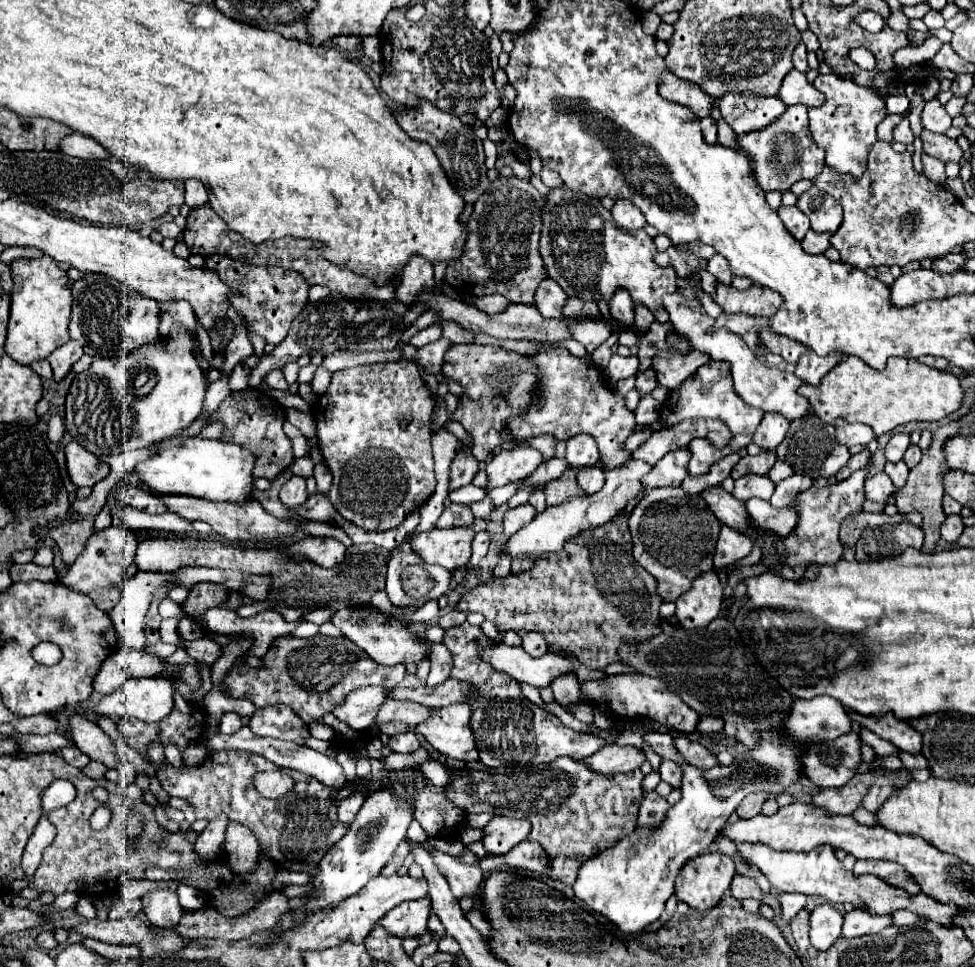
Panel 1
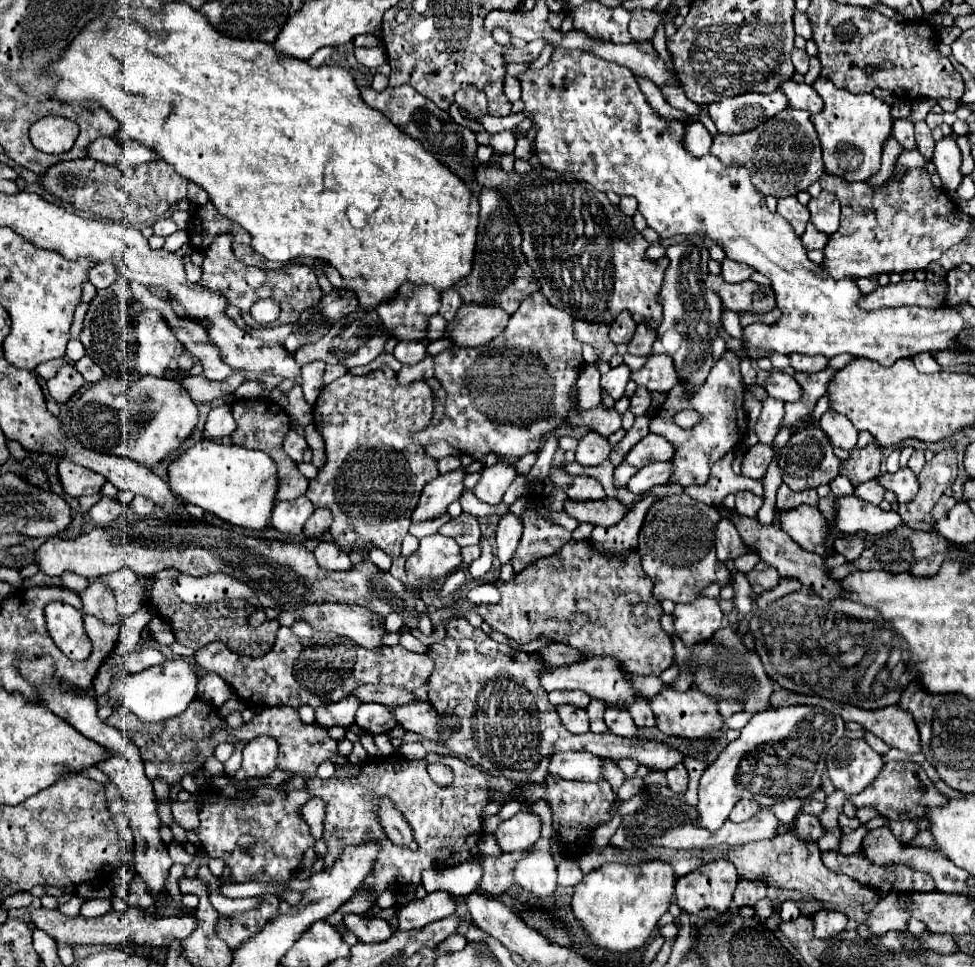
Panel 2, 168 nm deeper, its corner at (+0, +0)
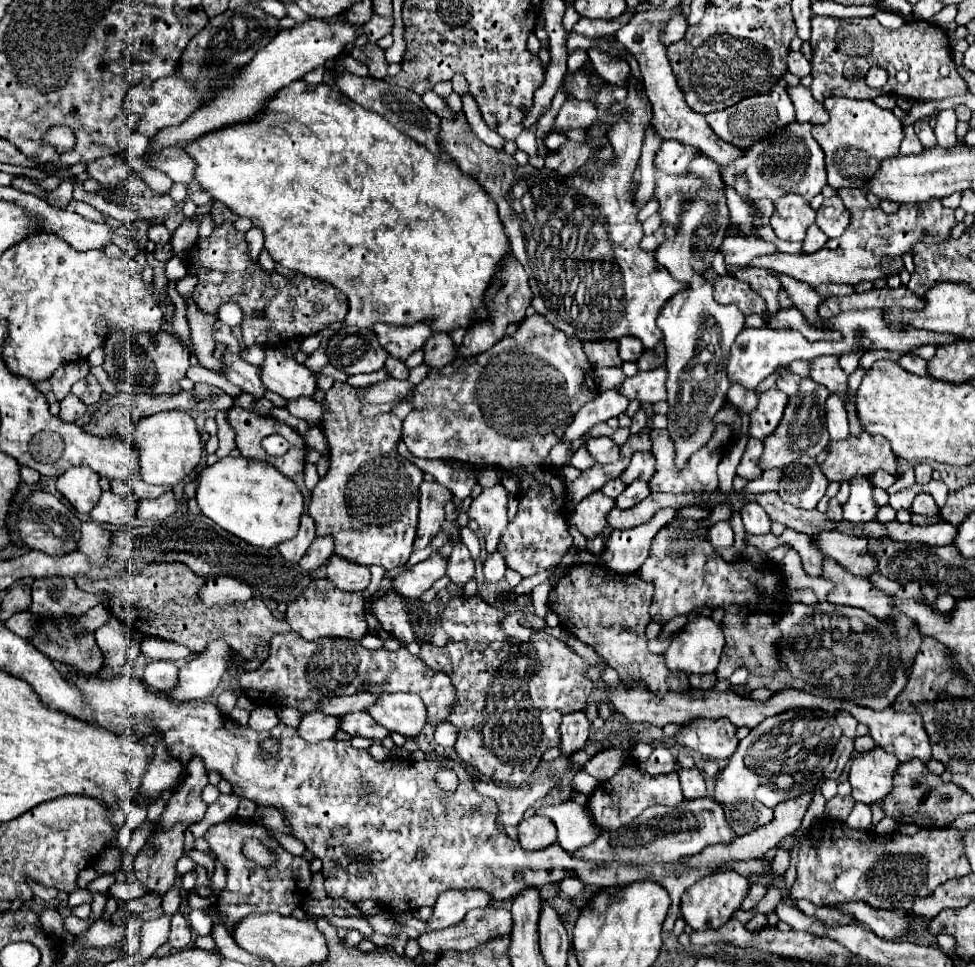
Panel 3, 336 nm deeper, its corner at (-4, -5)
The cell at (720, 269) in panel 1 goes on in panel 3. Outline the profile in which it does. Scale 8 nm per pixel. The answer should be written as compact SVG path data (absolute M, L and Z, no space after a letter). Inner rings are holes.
M738 268L734 278L742 280L742 282L748 282L766 302L766 314L768 316L774 316L778 310L780 310L780 304L778 304L778 290L780 290L780 280L778 276L774 276L770 270L764 270L764 268Z

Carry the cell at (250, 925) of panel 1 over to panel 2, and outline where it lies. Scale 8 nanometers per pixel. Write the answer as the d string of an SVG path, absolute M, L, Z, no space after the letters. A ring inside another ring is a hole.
M38 907L34 911L30 911L30 927L42 929L44 933L48 933L52 939L56 941L64 941L64 943L80 943L80 945L90 944L104 944L116 945L122 948L126 945L148 945L154 949L166 949L168 943L172 939L180 939L184 941L186 937L192 935L192 931L196 929L198 919L194 915L184 915L184 917L158 917L158 919L148 919L148 921L131 922L129 919L120 912L112 909L102 917L68 917L64 913L60 913L58 909L44 909Z

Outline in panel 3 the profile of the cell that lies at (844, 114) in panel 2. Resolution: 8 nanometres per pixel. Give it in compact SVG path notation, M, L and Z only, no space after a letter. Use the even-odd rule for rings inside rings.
M826 98L824 108L830 120L822 126L812 126L812 136L826 154L828 184L832 188L862 188L862 182L876 174L884 158L898 154L904 126L890 110L882 110L872 100Z

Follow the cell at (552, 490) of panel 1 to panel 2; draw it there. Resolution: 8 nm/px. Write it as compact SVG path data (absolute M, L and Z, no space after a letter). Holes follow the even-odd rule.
M568 499L564 503L564 513L574 517L580 523L592 523L592 525L614 525L618 523L628 507L624 507L618 499L598 499L598 501L574 501Z

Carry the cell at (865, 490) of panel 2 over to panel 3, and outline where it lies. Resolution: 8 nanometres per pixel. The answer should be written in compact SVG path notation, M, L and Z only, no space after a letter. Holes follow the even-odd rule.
M864 476L850 480L850 498L844 504L844 520L848 522L870 522L878 514L878 506L872 500L872 484Z

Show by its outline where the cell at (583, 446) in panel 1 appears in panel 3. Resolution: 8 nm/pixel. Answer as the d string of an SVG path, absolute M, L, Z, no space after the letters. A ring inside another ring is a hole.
M602 436L602 438L592 438L588 444L586 444L588 452L594 456L596 462L600 464L610 464L614 460L618 460L618 444L614 444L612 438L608 436Z

